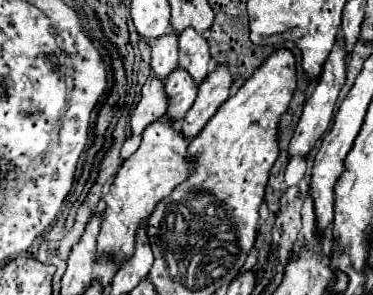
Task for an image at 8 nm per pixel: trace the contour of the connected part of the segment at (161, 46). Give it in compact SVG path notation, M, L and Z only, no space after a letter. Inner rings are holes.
M162 34L152 44L152 72L158 78L166 78L178 66L178 34Z

